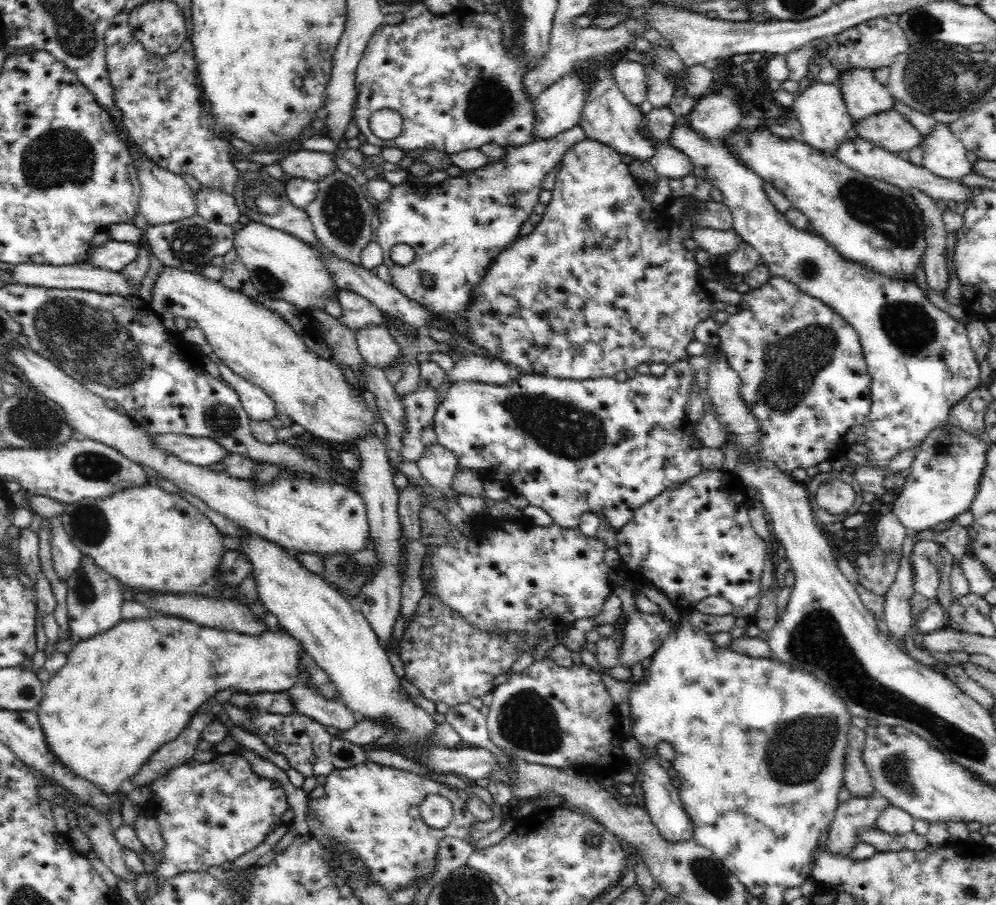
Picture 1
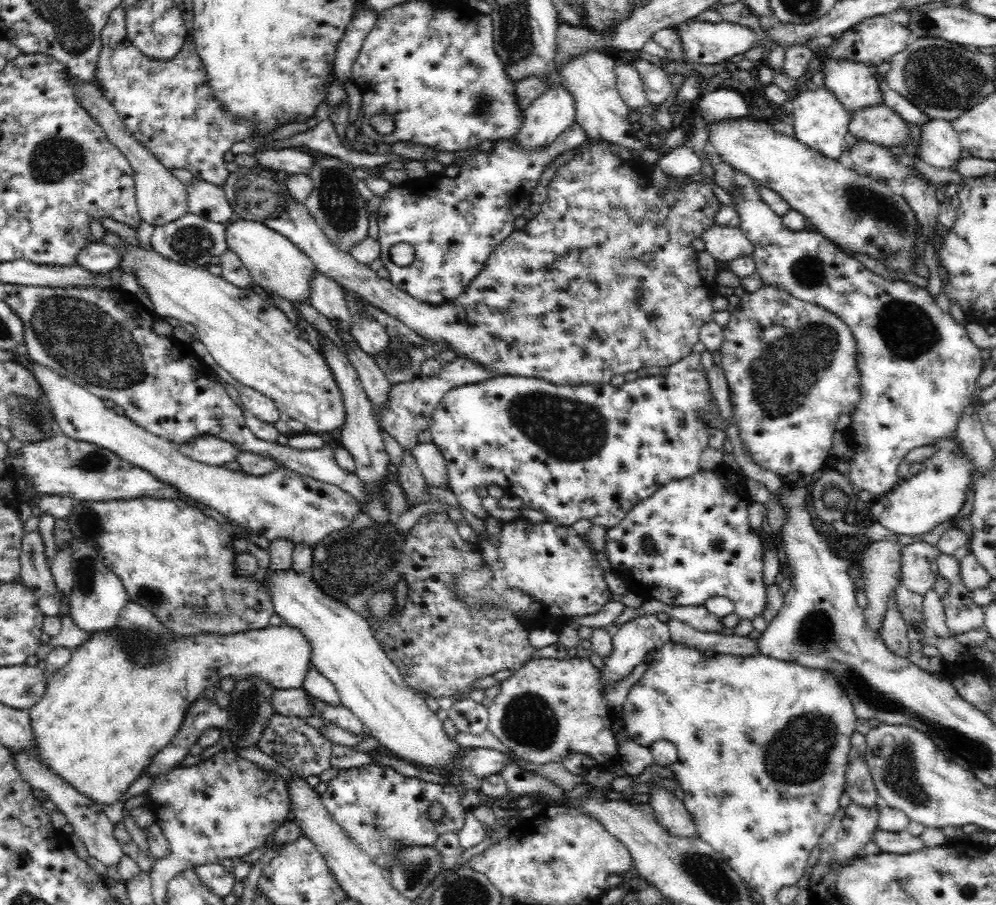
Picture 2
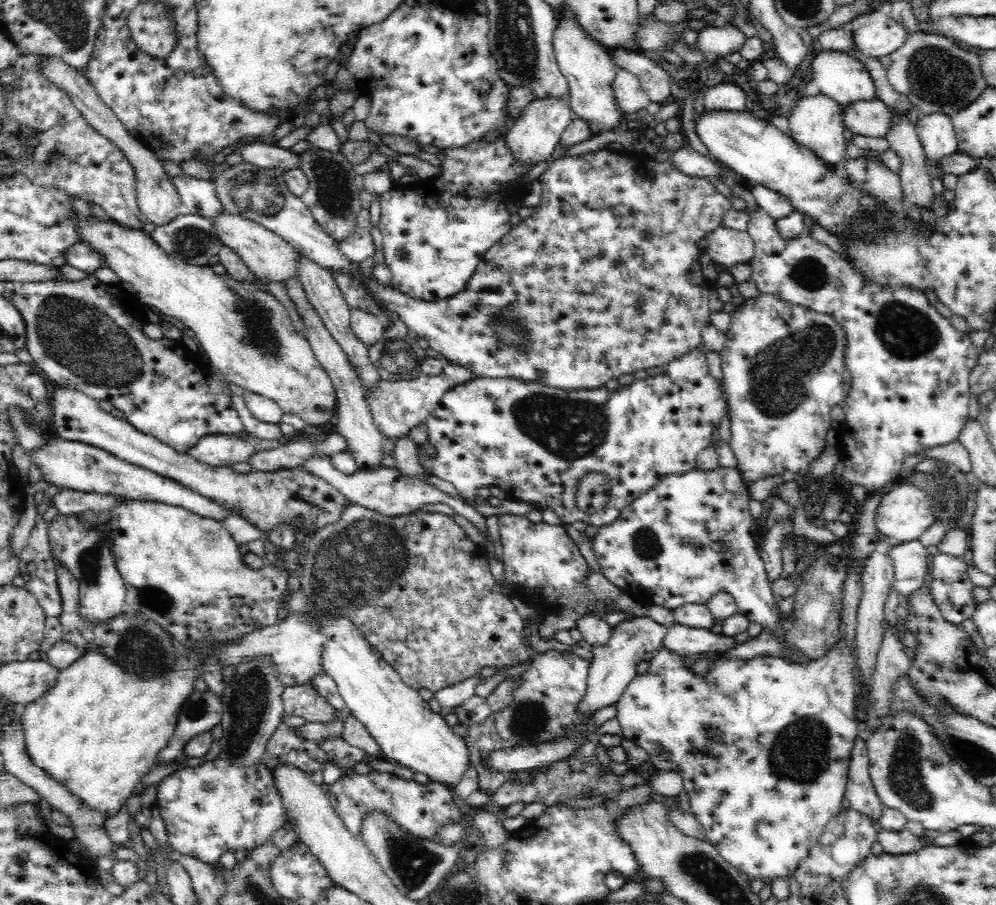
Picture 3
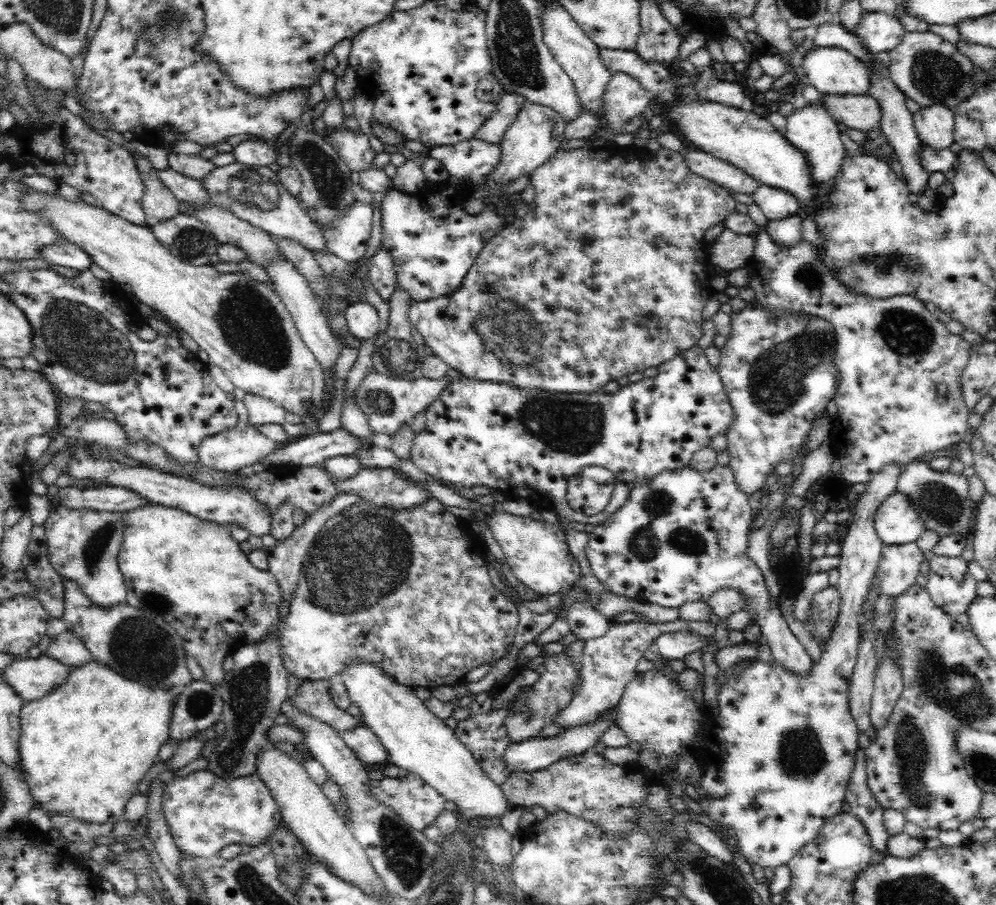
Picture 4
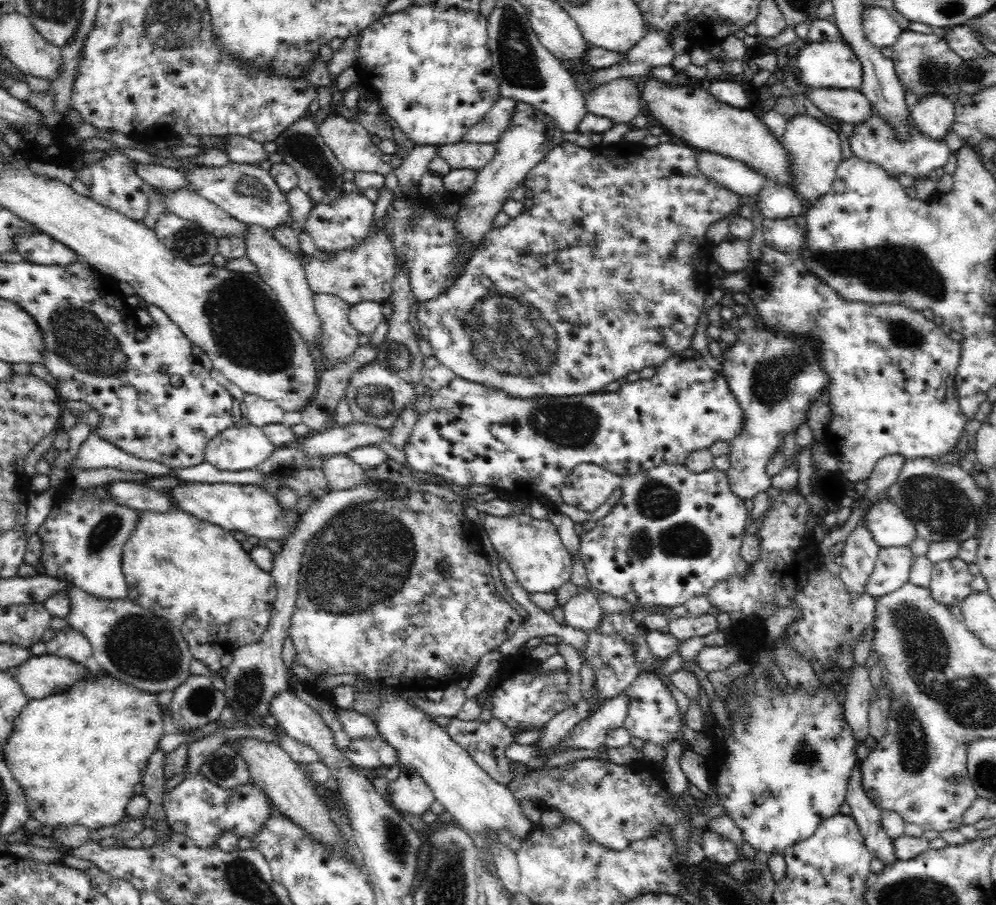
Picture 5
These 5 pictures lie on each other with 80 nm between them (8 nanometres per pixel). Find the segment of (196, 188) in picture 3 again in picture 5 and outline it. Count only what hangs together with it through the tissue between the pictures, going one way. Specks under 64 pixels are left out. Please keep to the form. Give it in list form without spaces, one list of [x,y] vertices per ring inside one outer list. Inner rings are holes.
[[[133,159],[130,161],[132,161],[132,167],[134,167],[134,173],[156,190],[158,188],[165,188],[166,190],[176,190],[176,188],[190,189],[184,173],[179,169],[153,163],[141,163]]]

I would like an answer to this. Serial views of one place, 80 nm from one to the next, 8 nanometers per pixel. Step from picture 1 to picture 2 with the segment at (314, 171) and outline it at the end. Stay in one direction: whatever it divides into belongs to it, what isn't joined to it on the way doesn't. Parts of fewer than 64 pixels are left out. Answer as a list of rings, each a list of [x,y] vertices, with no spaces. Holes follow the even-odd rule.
[[[261,148],[256,150],[254,154],[250,154],[250,157],[254,157],[254,161],[261,167],[272,170],[284,170],[287,174],[307,174],[312,166],[312,156],[306,152],[300,151],[295,148],[280,148],[280,150],[274,150],[273,148]]]

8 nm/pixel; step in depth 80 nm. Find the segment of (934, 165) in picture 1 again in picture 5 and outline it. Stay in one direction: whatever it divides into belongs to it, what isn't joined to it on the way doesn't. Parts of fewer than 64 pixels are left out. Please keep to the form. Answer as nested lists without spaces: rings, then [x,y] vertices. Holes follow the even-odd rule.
[[[926,94],[912,106],[911,122],[932,139],[944,139],[955,119],[954,100],[943,94]]]

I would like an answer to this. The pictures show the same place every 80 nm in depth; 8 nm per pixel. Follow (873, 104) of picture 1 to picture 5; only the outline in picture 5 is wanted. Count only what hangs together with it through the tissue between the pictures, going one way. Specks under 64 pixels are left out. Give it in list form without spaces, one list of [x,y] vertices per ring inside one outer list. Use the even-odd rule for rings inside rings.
[[[842,39],[806,41],[796,58],[799,80],[810,88],[852,88],[860,91],[862,84],[862,66],[853,54],[853,50]]]

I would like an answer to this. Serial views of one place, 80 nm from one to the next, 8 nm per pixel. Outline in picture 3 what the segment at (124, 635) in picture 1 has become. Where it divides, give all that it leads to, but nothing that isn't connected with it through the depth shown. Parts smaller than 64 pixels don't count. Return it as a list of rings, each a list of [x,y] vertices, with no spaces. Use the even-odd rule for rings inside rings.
[[[351,503],[343,512],[338,521],[332,522],[326,526],[322,526],[320,530],[317,530],[310,538],[305,540],[306,548],[303,554],[300,565],[302,571],[300,572],[300,593],[304,595],[304,601],[307,602],[305,606],[307,608],[302,613],[290,613],[283,620],[279,620],[277,624],[264,627],[256,632],[244,635],[237,643],[236,641],[228,643],[220,652],[221,668],[224,666],[236,666],[240,664],[242,658],[246,656],[265,656],[273,662],[278,669],[280,680],[282,684],[287,687],[296,686],[298,684],[310,683],[316,677],[320,675],[328,675],[322,666],[323,652],[327,647],[327,644],[331,641],[331,638],[327,634],[323,633],[323,626],[328,622],[342,622],[344,618],[348,618],[353,623],[354,627],[362,633],[362,637],[366,639],[368,647],[374,653],[380,654],[384,662],[388,663],[396,673],[398,677],[402,679],[404,684],[411,686],[412,688],[428,688],[431,695],[440,690],[440,688],[446,688],[446,686],[454,686],[466,678],[474,677],[478,670],[482,670],[484,666],[493,666],[496,668],[506,668],[506,666],[512,666],[512,671],[520,670],[525,667],[536,655],[530,643],[522,645],[520,641],[520,631],[523,628],[522,619],[518,614],[516,608],[513,606],[508,595],[504,593],[502,587],[496,583],[494,576],[490,572],[488,555],[484,547],[476,545],[470,538],[467,537],[464,530],[455,522],[454,518],[441,514],[440,512],[427,512],[422,509],[415,511],[411,514],[403,516],[390,516],[378,513],[374,510],[369,510],[356,503]],[[96,649],[85,653],[68,668],[61,670],[58,680],[34,702],[21,709],[19,718],[23,728],[26,751],[32,763],[42,773],[60,783],[66,792],[80,799],[86,807],[109,818],[118,814],[127,800],[136,793],[136,785],[149,770],[157,766],[162,749],[172,738],[176,718],[184,698],[194,688],[196,672],[202,673],[200,659],[194,656],[193,666],[188,658],[178,657],[171,673],[156,678],[138,679],[134,671],[126,671]]]

